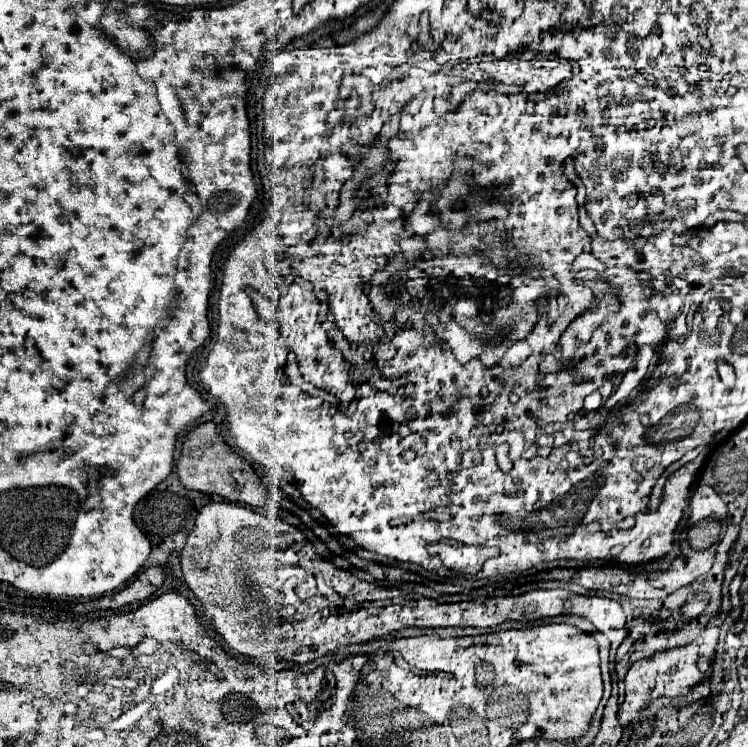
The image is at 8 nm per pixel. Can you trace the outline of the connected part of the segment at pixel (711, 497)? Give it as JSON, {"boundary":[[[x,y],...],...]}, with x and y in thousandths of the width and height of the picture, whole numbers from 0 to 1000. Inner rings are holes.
{"boundary":[[[934,651],[924,669],[921,669],[921,699],[929,701],[940,693],[959,693],[959,696],[969,696],[972,688],[972,677],[969,672],[959,664],[959,659],[951,651]]]}

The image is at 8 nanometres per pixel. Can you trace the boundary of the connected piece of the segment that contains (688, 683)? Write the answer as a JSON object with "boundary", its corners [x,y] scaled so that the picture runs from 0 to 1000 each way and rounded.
{"boundary":[[[952,827],[934,854],[929,854],[926,859],[910,865],[910,867],[894,867],[886,873],[876,873],[870,881],[860,881],[844,889],[844,894],[838,897],[836,905],[836,937],[828,948],[828,967],[830,972],[841,972],[846,967],[854,964],[854,950],[868,945],[873,934],[878,932],[908,932],[908,929],[918,929],[924,924],[924,918],[934,916],[940,910],[940,900],[932,892],[932,884],[937,878],[943,878],[945,884],[953,884],[956,876],[956,865],[961,857],[961,835],[967,834],[969,827]]]}

